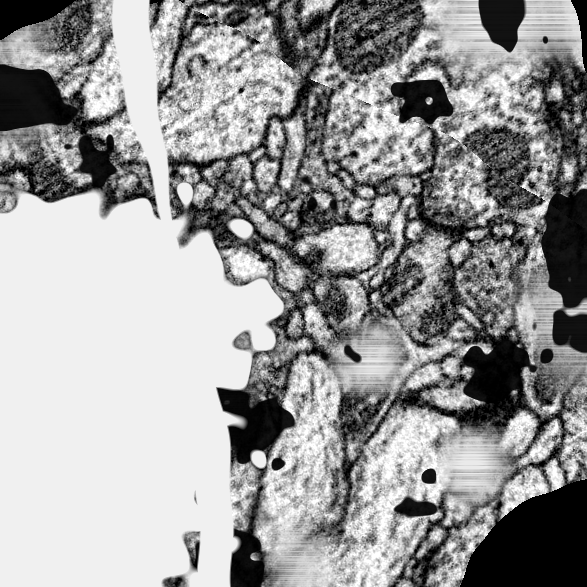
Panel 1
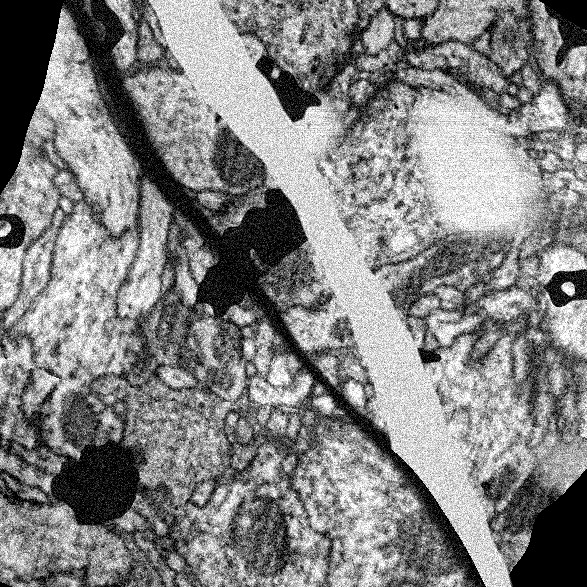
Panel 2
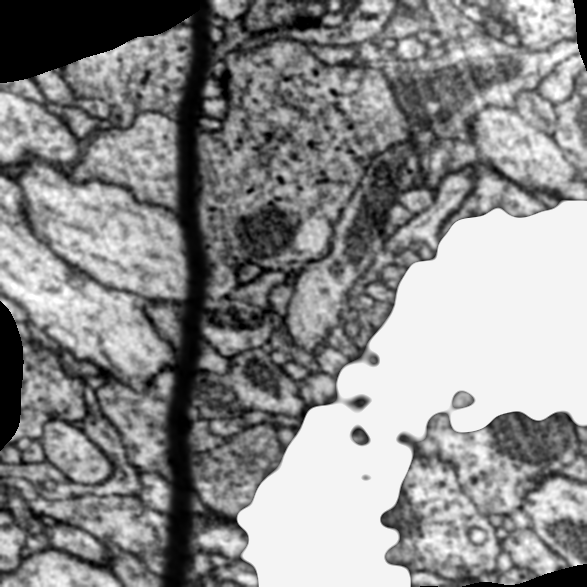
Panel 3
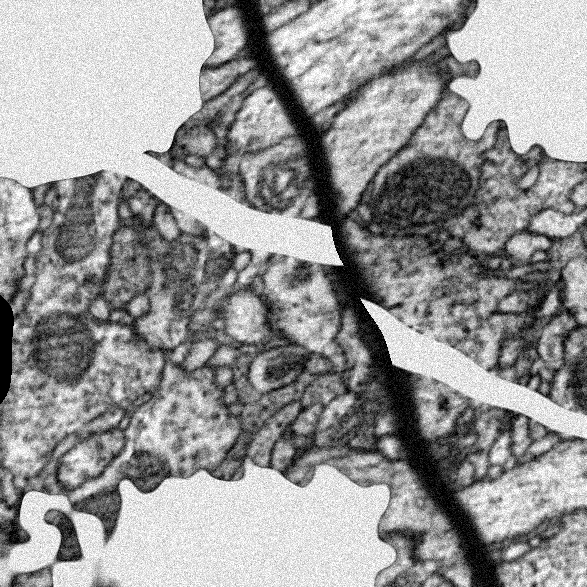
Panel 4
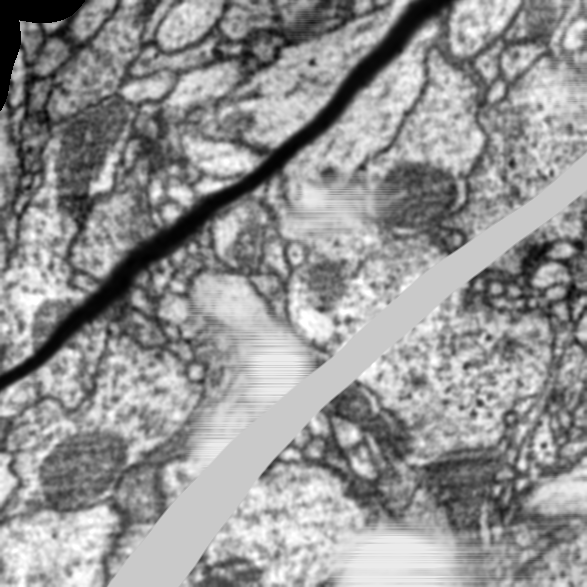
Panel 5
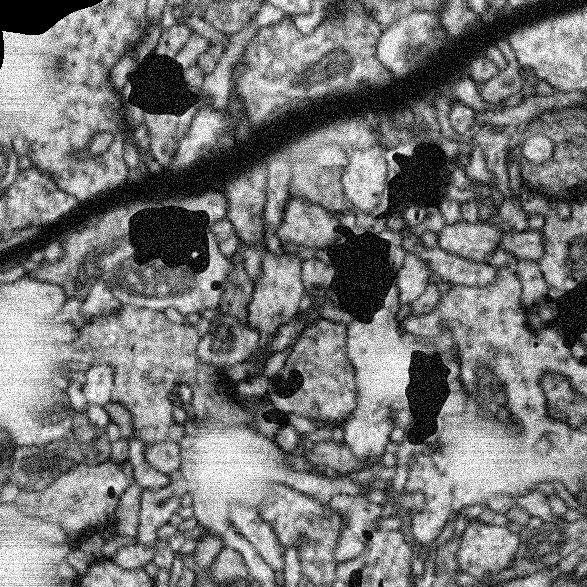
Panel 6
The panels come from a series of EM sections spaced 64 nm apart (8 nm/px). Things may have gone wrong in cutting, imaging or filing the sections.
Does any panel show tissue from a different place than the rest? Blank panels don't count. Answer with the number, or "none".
6

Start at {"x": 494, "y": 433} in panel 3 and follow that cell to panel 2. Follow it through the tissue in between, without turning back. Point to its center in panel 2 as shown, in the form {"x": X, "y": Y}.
{"x": 357, "y": 485}

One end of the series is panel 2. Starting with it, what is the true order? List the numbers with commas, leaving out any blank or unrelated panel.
2, 3, 5, 1, 4

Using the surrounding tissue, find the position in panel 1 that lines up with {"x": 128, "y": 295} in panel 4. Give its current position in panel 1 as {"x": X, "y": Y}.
{"x": 475, "y": 256}

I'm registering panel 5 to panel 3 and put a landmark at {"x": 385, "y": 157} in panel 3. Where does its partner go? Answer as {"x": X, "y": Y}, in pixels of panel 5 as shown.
{"x": 407, "y": 435}

